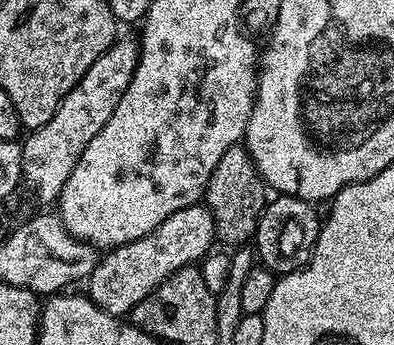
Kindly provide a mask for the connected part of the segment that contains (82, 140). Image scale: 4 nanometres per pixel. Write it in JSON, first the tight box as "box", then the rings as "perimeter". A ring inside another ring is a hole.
{"box":[22,39,139,202],"perimeter":[[[116,39],[103,54],[85,71],[85,75],[61,99],[53,119],[45,123],[45,127],[28,132],[23,146],[23,179],[22,184],[39,201],[58,202],[61,191],[65,187],[65,179],[73,175],[73,167],[77,167],[77,159],[85,155],[85,147],[109,123],[109,115],[117,111],[117,103],[135,74],[139,62],[139,42]]]}

